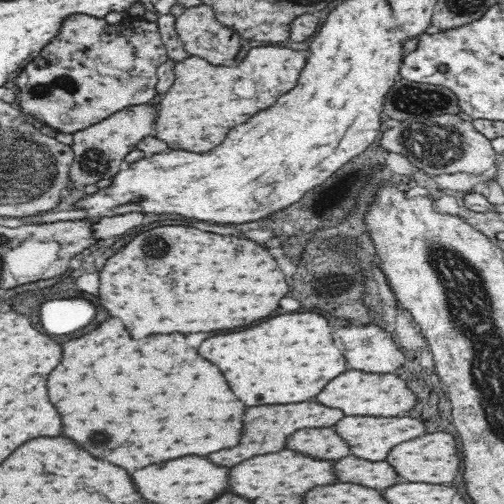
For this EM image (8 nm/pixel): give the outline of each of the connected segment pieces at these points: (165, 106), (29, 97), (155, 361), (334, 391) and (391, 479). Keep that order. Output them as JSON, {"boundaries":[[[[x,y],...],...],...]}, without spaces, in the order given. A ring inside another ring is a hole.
{"boundaries":[[[[190,56],[177,62],[173,73],[176,76],[174,86],[160,101],[153,124],[153,135],[166,142],[171,150],[208,152],[224,140],[226,130],[230,130],[236,124],[244,124],[244,120],[258,110],[256,98],[248,96],[248,92],[244,90],[240,94],[240,76],[236,74],[236,68],[212,66],[212,63],[208,64],[203,58]],[[218,120],[220,124],[212,124]]],[[[73,14],[63,20],[58,34],[20,71],[14,83],[20,90],[20,106],[24,114],[32,115],[32,118],[57,132],[72,134],[119,110],[150,102],[157,93],[157,68],[167,59],[167,50],[157,22],[126,14],[119,23],[109,24],[103,18]]],[[[108,318],[96,330],[62,344],[64,358],[48,378],[48,392],[52,404],[62,414],[64,436],[72,438],[92,456],[122,466],[130,474],[148,464],[188,454],[206,456],[216,450],[236,446],[242,436],[246,406],[232,394],[218,366],[198,354],[202,341],[215,335],[220,334],[198,332],[184,335],[174,332],[134,340],[120,318]]],[[[348,370],[336,376],[316,400],[326,406],[340,408],[346,416],[398,416],[416,406],[414,392],[396,374],[368,374],[360,370]]],[[[348,456],[336,462],[336,476],[340,482],[352,482],[362,484],[368,488],[388,488],[400,482],[400,476],[396,470],[384,460],[384,462],[364,462],[356,456]]]]}

